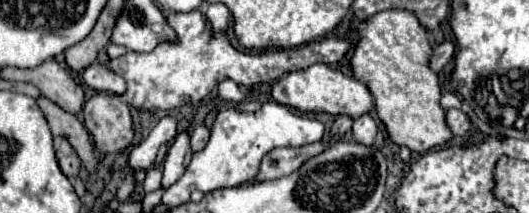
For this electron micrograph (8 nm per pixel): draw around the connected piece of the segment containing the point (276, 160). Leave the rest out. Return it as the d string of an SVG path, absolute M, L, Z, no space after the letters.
M315 142L315 144L307 144L301 148L275 148L271 150L259 168L259 174L255 178L255 182L263 182L263 180L275 180L281 176L287 176L295 170L301 168L303 162L307 162L309 158L317 156L319 152L327 150L327 142Z

